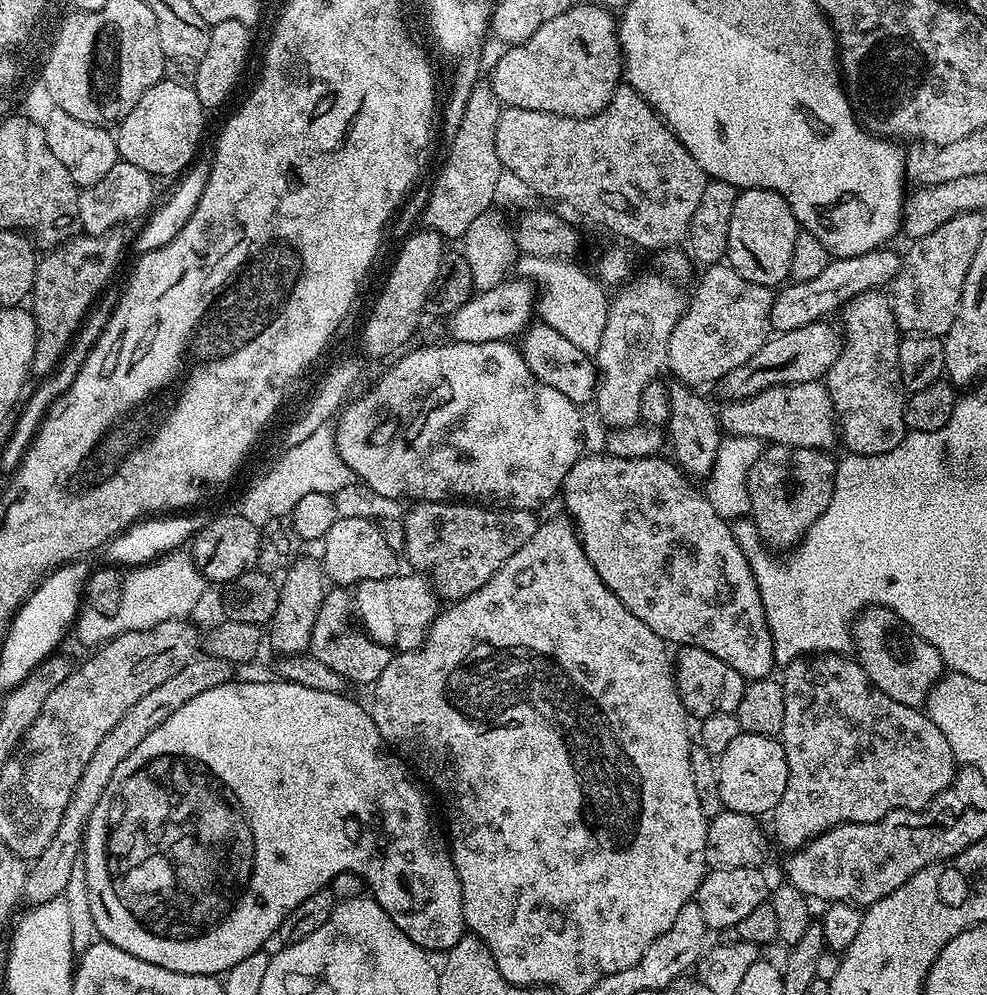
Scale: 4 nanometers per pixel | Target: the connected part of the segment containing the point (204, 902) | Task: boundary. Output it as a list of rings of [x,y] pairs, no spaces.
[[[236,678],[222,686],[214,686],[214,690],[206,690],[206,694],[198,694],[198,698],[190,698],[190,702],[186,702],[186,706],[182,706],[182,710],[174,710],[174,714],[170,714],[170,718],[166,718],[166,722],[162,722],[162,726],[158,726],[153,732],[146,734],[146,738],[122,762],[122,766],[118,766],[118,770],[114,770],[114,778],[110,778],[102,798],[98,798],[98,806],[94,806],[92,817],[88,819],[88,827],[82,841],[82,859],[86,866],[86,886],[89,894],[88,907],[91,914],[93,914],[93,926],[99,939],[109,940],[111,944],[118,946],[118,950],[126,950],[126,954],[134,954],[134,958],[154,962],[154,966],[162,966],[166,970],[174,970],[182,974],[219,977],[221,974],[229,972],[234,966],[238,966],[238,962],[242,962],[242,958],[250,958],[250,954],[261,951],[265,947],[264,943],[271,936],[275,937],[279,933],[286,914],[290,914],[290,910],[294,910],[294,906],[298,906],[298,902],[306,902],[306,898],[310,898],[310,894],[329,887],[338,874],[353,872],[364,879],[371,895],[380,903],[382,910],[386,910],[386,914],[390,914],[390,918],[396,923],[398,930],[402,930],[402,934],[406,934],[406,938],[410,938],[410,942],[414,942],[429,954],[435,954],[435,952],[440,952],[439,954],[447,953],[448,949],[453,948],[466,935],[462,886],[452,861],[449,845],[446,843],[445,837],[444,840],[440,837],[440,832],[436,829],[435,822],[432,821],[432,812],[428,809],[428,804],[424,801],[419,786],[408,777],[409,769],[406,767],[405,761],[386,747],[386,741],[380,737],[378,726],[372,721],[369,709],[365,705],[363,708],[362,705],[347,700],[347,695],[338,692],[310,690],[310,686],[298,686],[297,684],[291,684],[289,680],[271,679],[239,680],[239,678]]]

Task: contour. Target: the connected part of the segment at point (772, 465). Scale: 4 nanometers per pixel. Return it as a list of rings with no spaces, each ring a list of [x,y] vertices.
[[[769,443],[751,466],[748,476],[747,507],[752,508],[750,519],[756,525],[761,541],[765,545],[777,544],[780,548],[786,547],[785,549],[795,545],[808,533],[808,528],[822,515],[826,506],[830,506],[830,498],[834,494],[837,461],[831,460],[828,455],[827,451],[819,448],[799,448]]]

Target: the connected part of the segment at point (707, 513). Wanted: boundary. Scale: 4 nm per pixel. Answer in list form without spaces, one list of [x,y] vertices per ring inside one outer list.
[[[603,451],[601,452],[596,452],[593,456],[588,456],[588,454],[581,455],[580,459],[574,462],[570,474],[566,474],[562,489],[562,500],[564,496],[564,504],[568,507],[566,509],[567,515],[575,523],[576,535],[580,537],[580,544],[584,547],[586,558],[590,558],[594,570],[598,570],[598,578],[602,578],[602,582],[606,582],[609,590],[621,600],[622,605],[626,606],[631,614],[634,614],[635,617],[640,618],[642,622],[650,626],[650,629],[660,635],[669,645],[683,646],[689,644],[690,646],[698,646],[702,650],[714,654],[714,658],[722,658],[722,662],[734,666],[734,670],[738,670],[738,674],[742,674],[745,681],[762,680],[771,677],[775,663],[772,650],[772,635],[766,622],[766,614],[762,606],[758,582],[752,573],[750,562],[736,542],[736,536],[732,533],[729,521],[724,521],[716,513],[717,505],[709,501],[699,487],[696,489],[691,484],[693,481],[671,459],[665,458],[663,460],[663,455],[643,456],[642,458],[631,460],[630,458],[622,458],[621,456],[613,456],[605,454]]]

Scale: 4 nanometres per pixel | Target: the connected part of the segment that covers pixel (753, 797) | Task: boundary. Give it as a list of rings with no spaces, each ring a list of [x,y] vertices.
[[[740,731],[738,738],[733,738],[730,746],[726,746],[726,750],[722,750],[718,757],[716,773],[720,797],[727,811],[750,814],[757,818],[767,817],[776,811],[786,790],[788,767],[784,745],[775,736]]]

